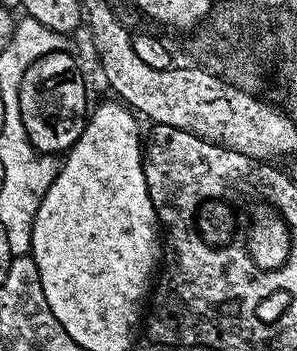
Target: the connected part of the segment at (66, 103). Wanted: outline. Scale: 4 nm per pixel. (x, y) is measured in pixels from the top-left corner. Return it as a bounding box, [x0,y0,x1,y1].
[20,50,88,156]

